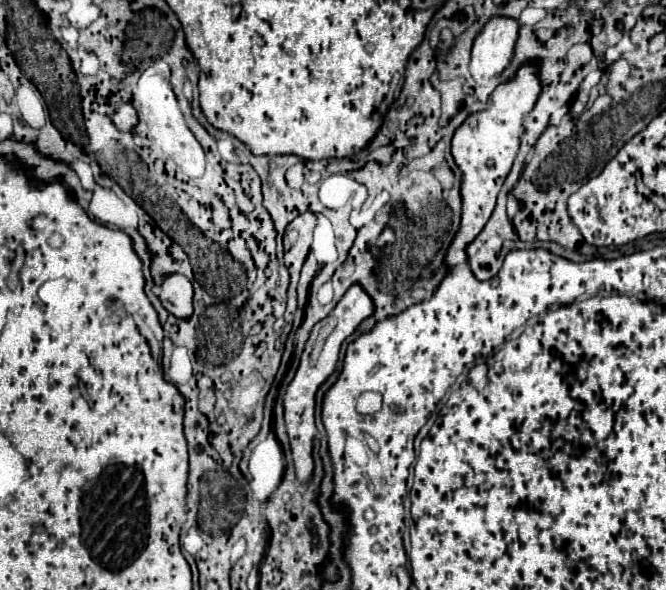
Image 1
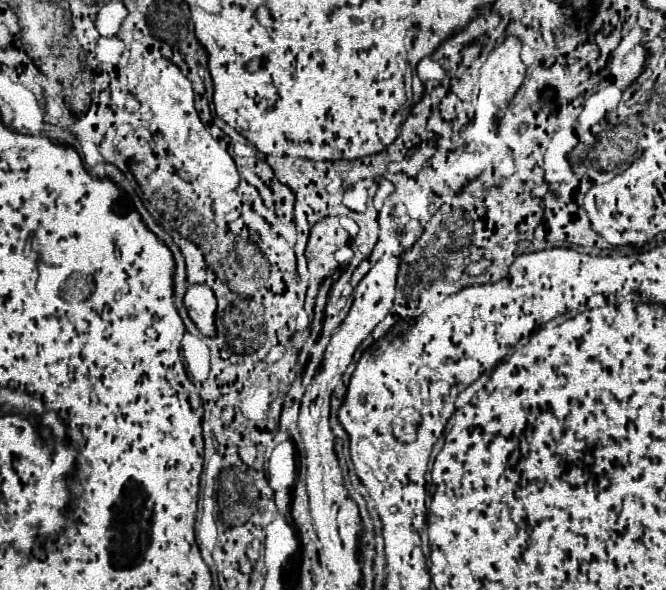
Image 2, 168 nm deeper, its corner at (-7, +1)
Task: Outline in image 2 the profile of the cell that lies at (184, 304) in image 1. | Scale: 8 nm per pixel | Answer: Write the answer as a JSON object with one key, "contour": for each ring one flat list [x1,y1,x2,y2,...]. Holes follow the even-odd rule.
{"contour":[[194,284,186,290,182,296,182,304,188,312,188,318,202,334,214,334,214,322,212,322,212,308,216,304,216,298,212,290,204,284]]}

